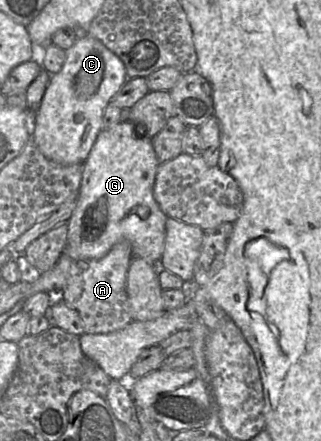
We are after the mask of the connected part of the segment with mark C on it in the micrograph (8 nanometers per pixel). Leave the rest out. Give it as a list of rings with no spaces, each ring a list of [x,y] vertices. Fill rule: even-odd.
[[[88,34],[77,37],[65,54],[61,70],[50,75],[40,105],[32,113],[31,137],[47,159],[64,165],[83,164],[102,130],[102,117],[107,105],[128,76],[122,60]]]

